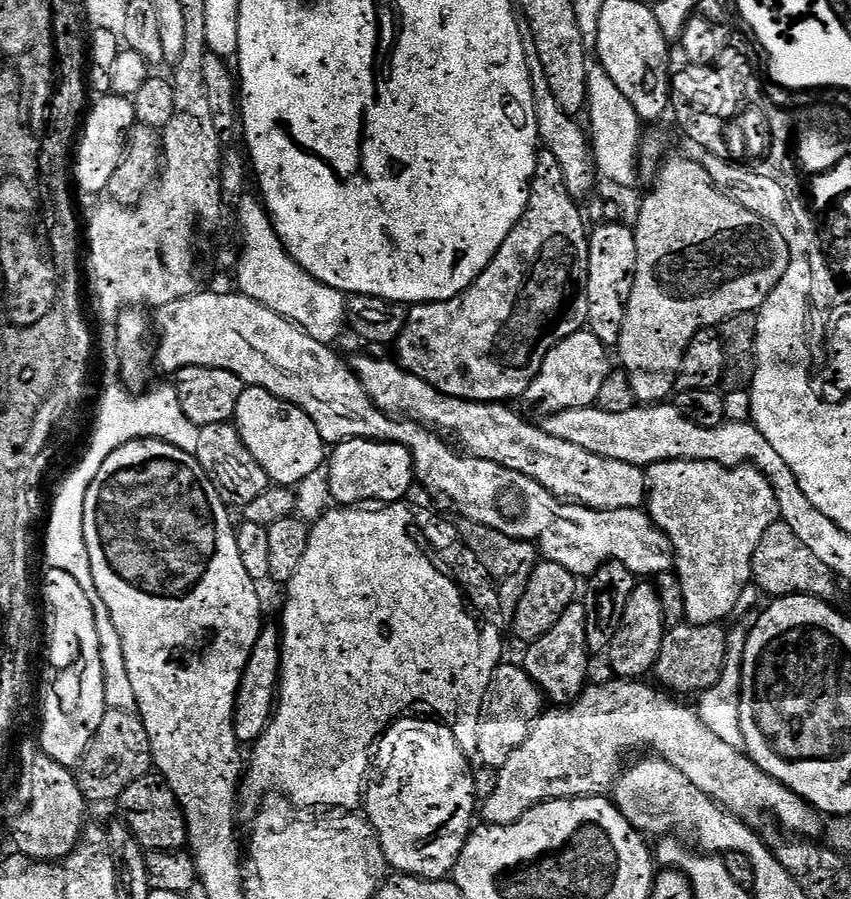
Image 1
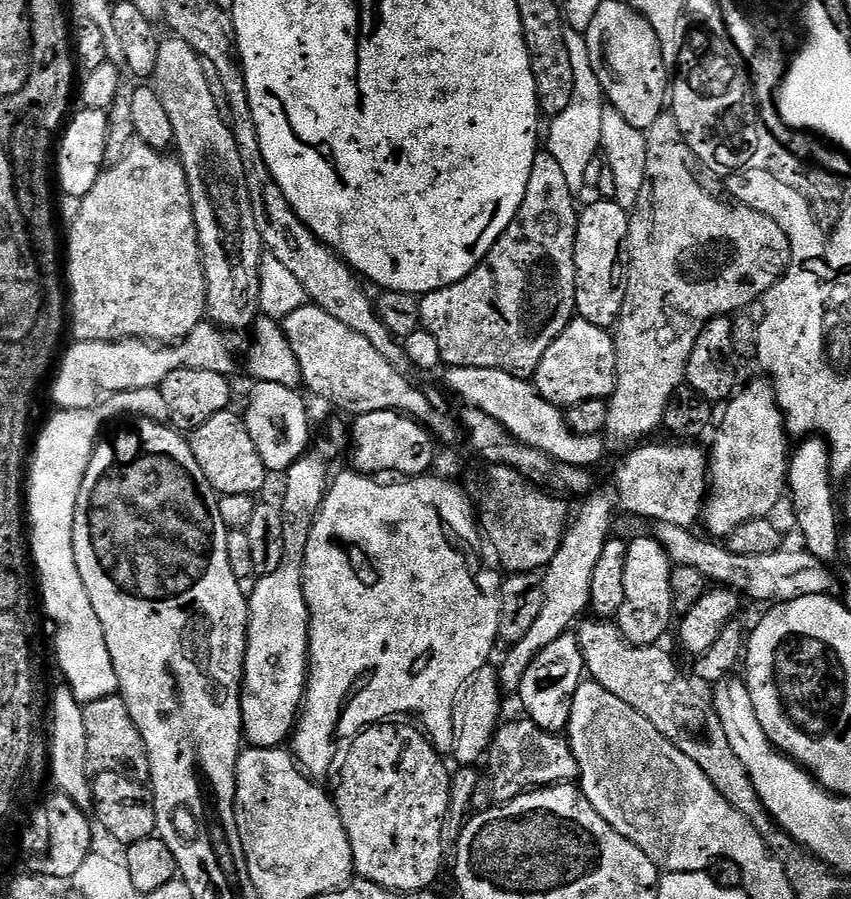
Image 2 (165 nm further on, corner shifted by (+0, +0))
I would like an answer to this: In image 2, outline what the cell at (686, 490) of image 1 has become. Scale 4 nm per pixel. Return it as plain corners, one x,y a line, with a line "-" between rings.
771,379
752,380
748,385
741,387
736,395
732,397
728,408
724,412
724,421
720,424
720,433
716,436
716,441
712,444
712,452
710,448
710,495
707,497
702,513
702,524
708,527
707,535
712,538
727,538
734,530
738,530
738,526
742,526
751,520
762,520
773,515
772,511
780,504
780,499
785,499
786,489
788,486
788,462
790,459
790,437
788,429
784,422
784,412
780,409
780,402
776,397
776,386

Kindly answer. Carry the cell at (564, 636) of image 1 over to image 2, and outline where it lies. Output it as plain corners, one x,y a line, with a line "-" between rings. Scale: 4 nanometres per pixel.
576,634
559,636
546,646
530,662
529,669
522,676
518,689
518,697
524,703
527,719
532,720
543,732
563,733
570,722
570,714
574,706
575,695
578,694
585,679
584,654
580,649
580,637

